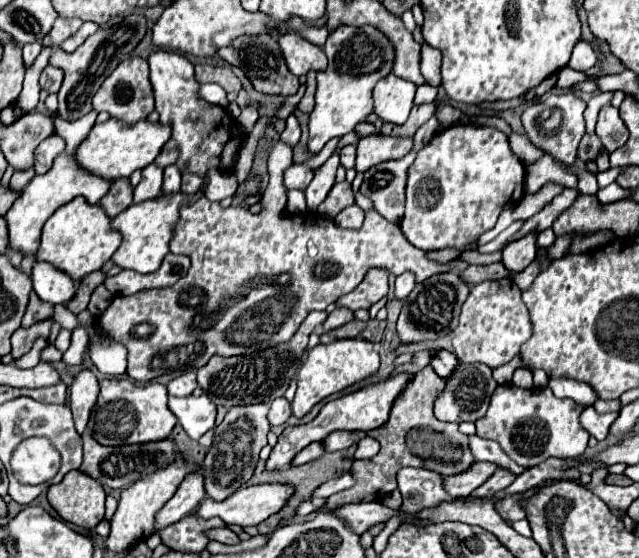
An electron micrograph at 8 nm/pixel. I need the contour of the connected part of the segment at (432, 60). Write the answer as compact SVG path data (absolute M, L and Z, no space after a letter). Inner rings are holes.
M422 45L420 49L420 70L425 80L434 87L441 85L442 53L430 45Z

